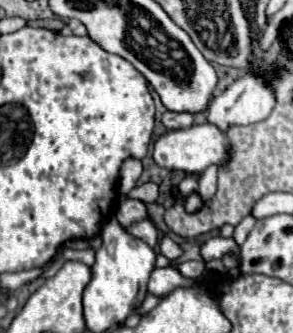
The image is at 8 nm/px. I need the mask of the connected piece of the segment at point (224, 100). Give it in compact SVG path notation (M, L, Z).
M247 73L211 101L207 121L219 129L227 125L251 125L263 121L275 105L267 81L255 73Z

